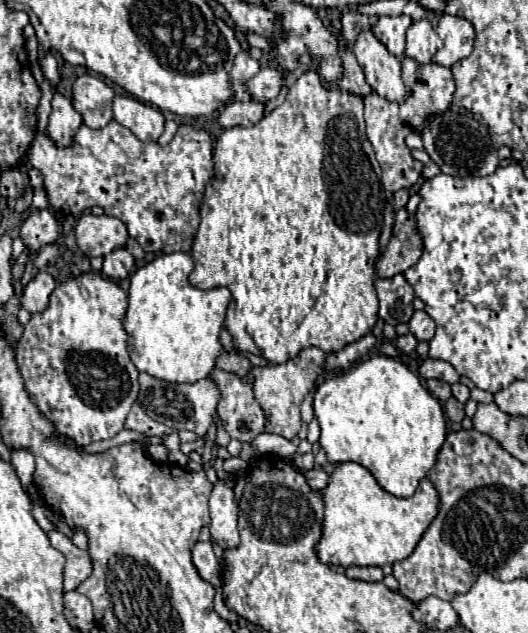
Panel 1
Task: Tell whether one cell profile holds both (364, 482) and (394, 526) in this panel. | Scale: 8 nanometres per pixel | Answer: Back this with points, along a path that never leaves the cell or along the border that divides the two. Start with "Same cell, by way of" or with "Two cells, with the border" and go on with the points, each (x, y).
Same cell, by way of (364, 505), (396, 523)

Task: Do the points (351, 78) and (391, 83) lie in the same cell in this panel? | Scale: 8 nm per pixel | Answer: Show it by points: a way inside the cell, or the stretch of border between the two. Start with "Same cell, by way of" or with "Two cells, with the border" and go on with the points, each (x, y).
Two cells, with the border (352, 45), (352, 49), (355, 53), (355, 56), (357, 57), (358, 63), (361, 65), (361, 68), (363, 69), (367, 84), (369, 84), (372, 90)

